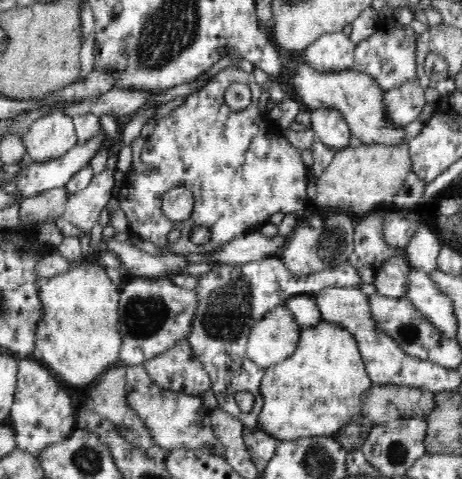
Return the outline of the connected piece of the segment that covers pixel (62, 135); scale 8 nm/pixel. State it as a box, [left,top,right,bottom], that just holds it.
[21,112,78,163]

